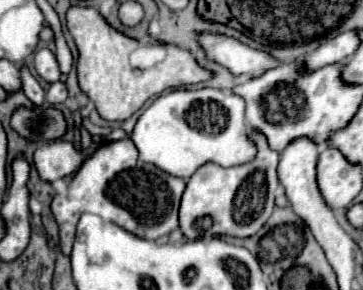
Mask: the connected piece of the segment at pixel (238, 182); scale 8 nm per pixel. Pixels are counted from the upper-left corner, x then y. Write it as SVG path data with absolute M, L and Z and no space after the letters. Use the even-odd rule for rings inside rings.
M251 129L251 139L257 147L257 155L253 161L229 169L219 167L215 163L205 163L187 181L187 189L183 193L179 209L181 231L185 233L187 239L219 235L251 237L271 217L271 211L275 207L275 189L279 185L277 179L279 153L269 149L263 133ZM203 219L211 219L211 223L205 223Z

